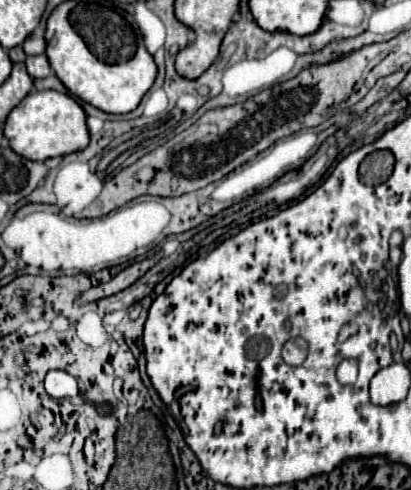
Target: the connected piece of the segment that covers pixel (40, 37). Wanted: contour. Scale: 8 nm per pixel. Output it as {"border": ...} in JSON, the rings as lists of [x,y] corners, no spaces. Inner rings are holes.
{"border":[[[42,23],[40,27],[34,29],[34,33],[24,41],[24,51],[26,55],[40,55],[46,51],[46,39],[44,39],[44,33],[46,33],[46,25]]]}

